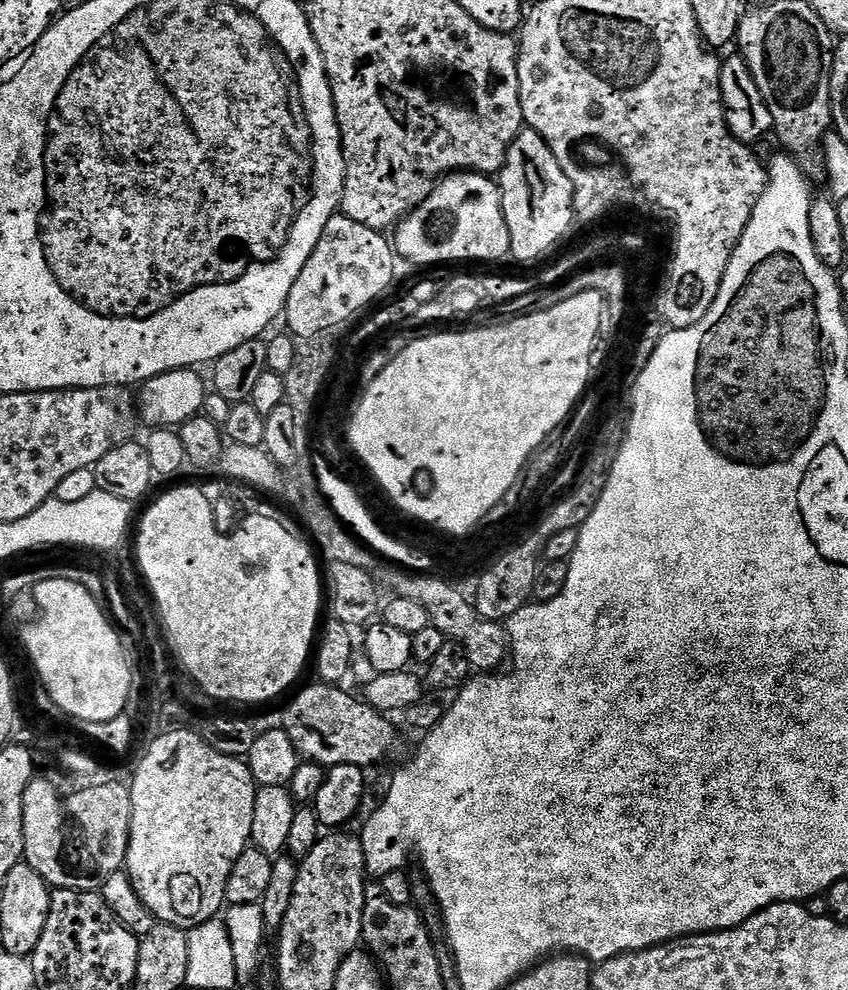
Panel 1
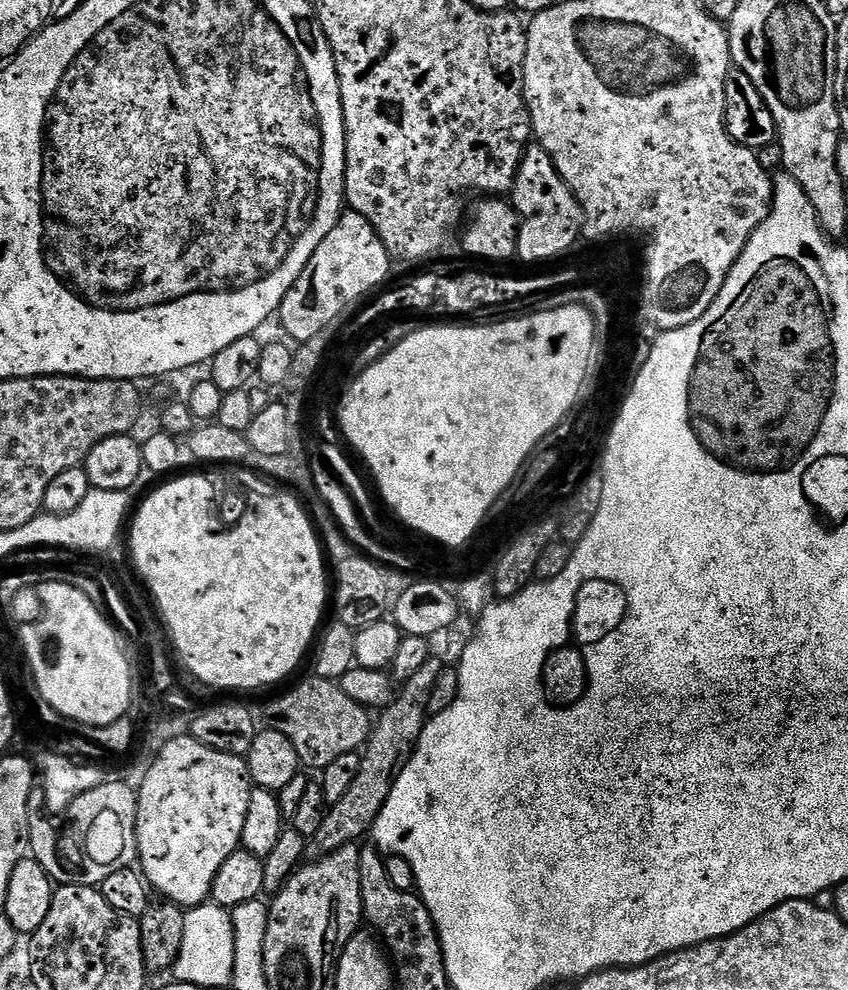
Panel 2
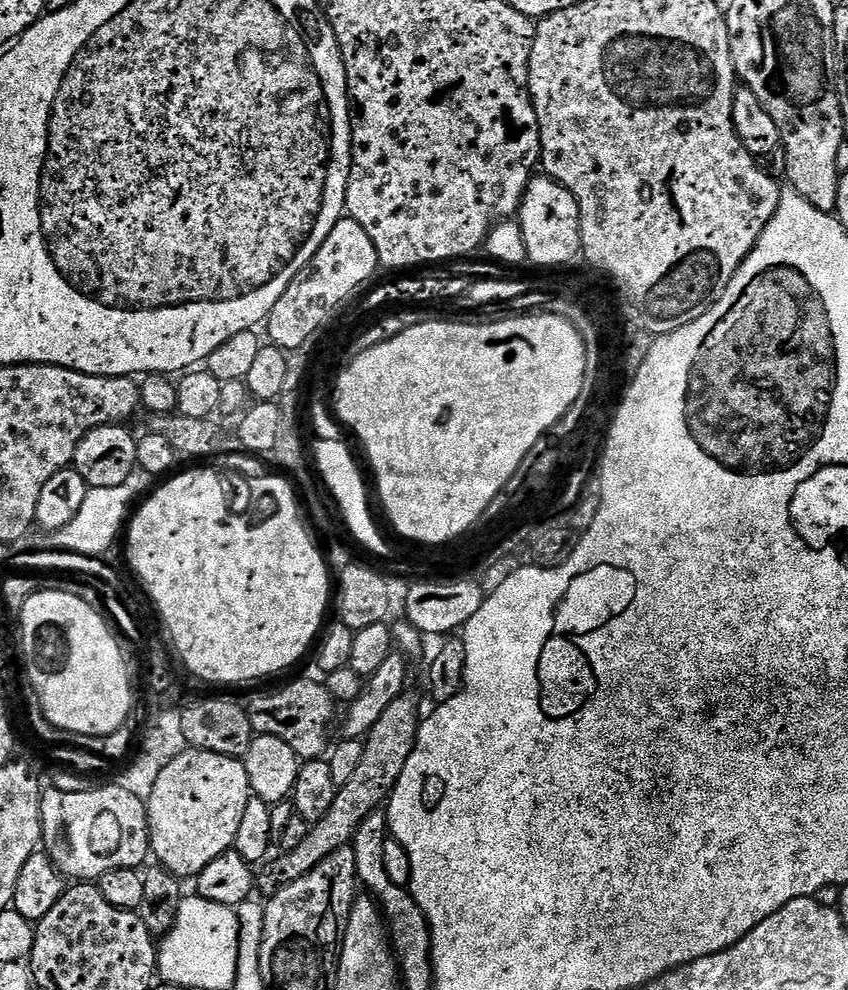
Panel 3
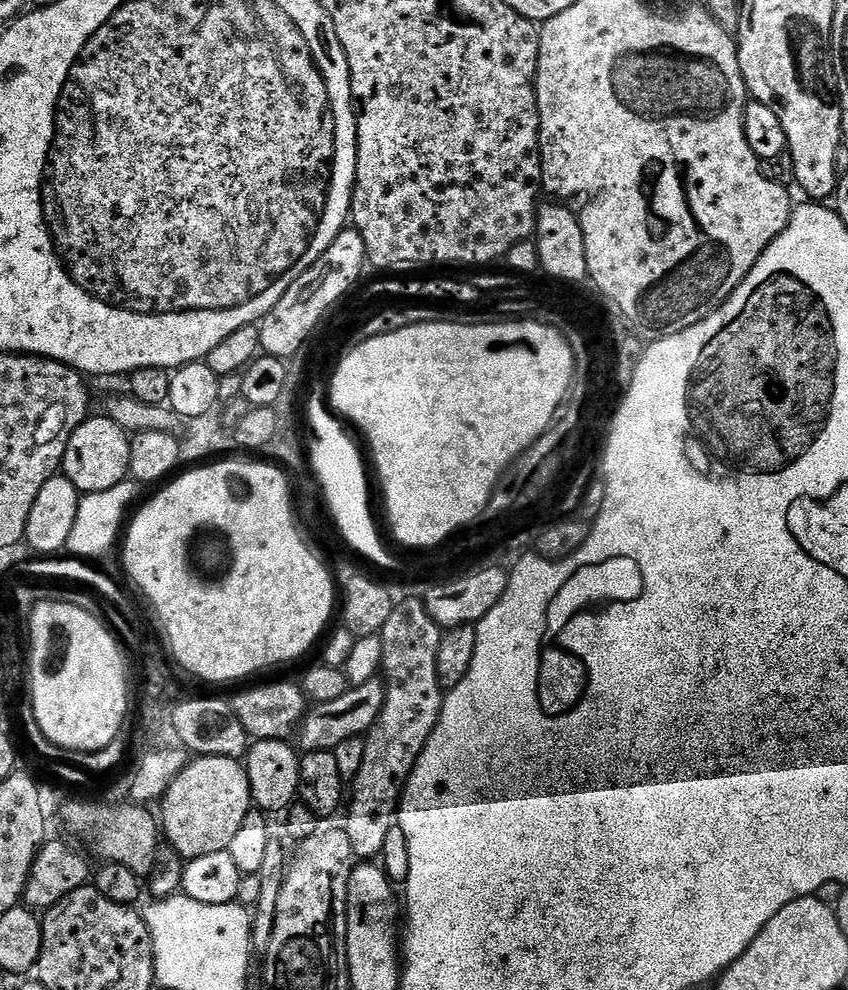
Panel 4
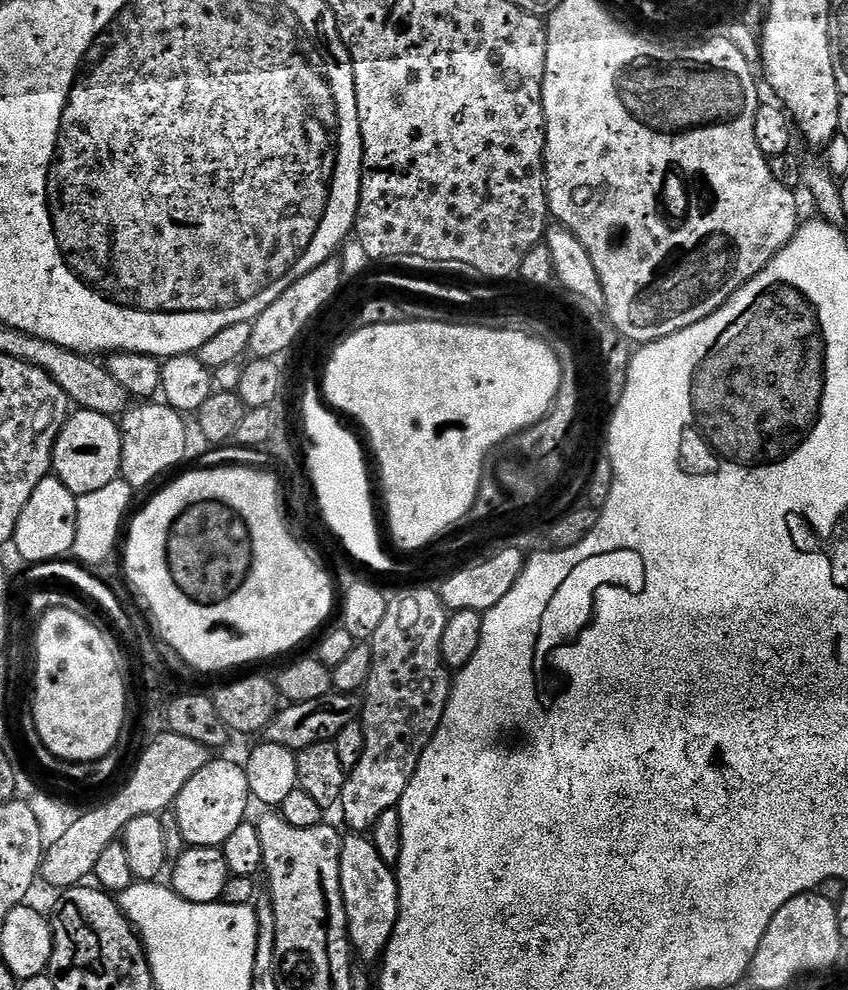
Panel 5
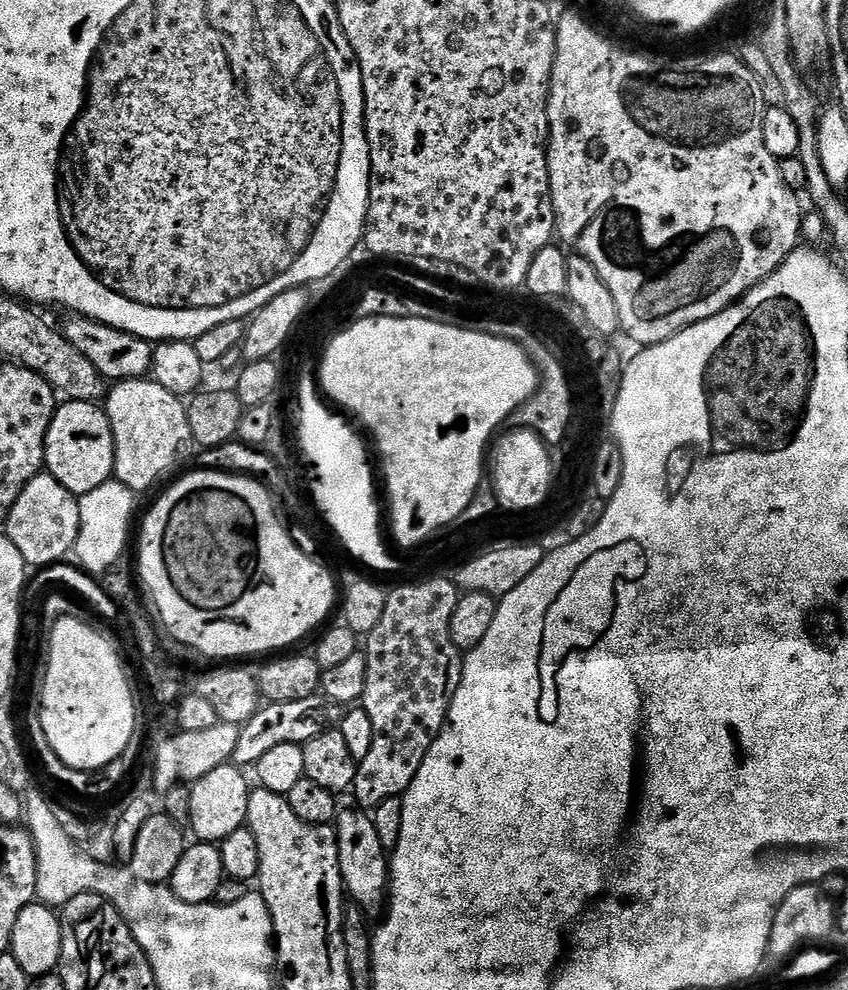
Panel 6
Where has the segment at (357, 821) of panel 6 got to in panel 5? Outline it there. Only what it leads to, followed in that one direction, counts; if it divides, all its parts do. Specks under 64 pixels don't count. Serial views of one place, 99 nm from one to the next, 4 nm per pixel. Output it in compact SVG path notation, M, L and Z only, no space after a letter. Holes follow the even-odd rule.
M348 834L342 840L342 902L348 919L348 942L365 965L372 966L383 957L386 946L394 934L400 913L400 884L394 868L379 857L375 843L364 834Z

